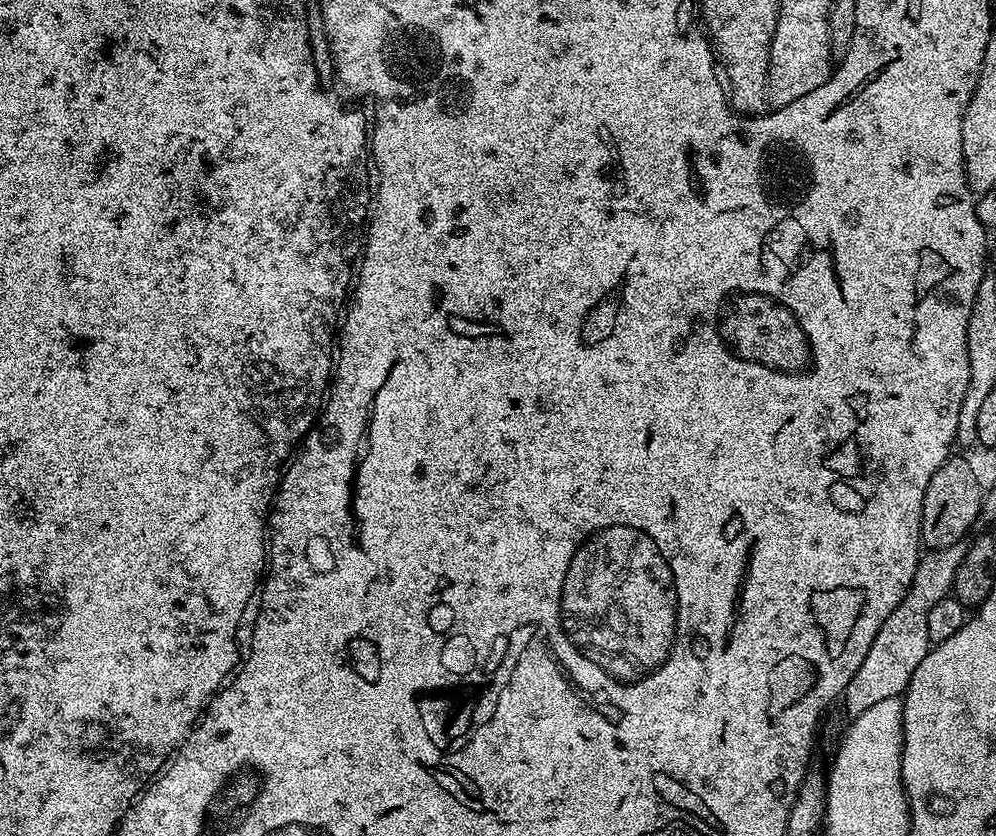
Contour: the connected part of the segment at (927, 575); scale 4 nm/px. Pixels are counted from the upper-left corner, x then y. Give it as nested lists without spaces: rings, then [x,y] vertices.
[[[960,541],[952,546],[929,549],[921,555],[915,568],[914,579],[902,602],[891,611],[890,617],[886,618],[854,678],[847,683],[842,697],[847,719],[859,716],[867,707],[874,706],[883,699],[901,697],[908,688],[910,678],[932,647],[927,629],[930,609],[952,592],[953,580],[957,576],[962,559],[965,558],[967,548],[967,543]]]

